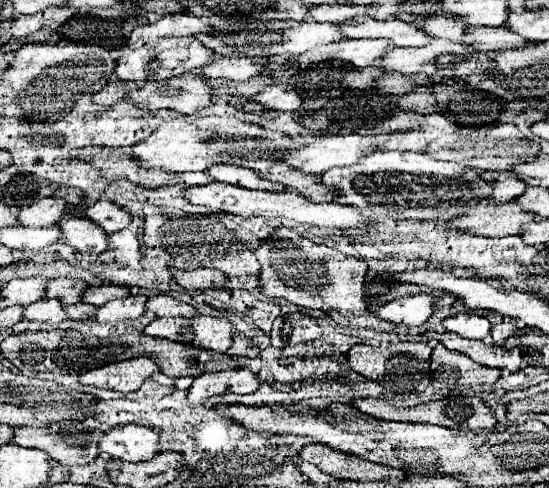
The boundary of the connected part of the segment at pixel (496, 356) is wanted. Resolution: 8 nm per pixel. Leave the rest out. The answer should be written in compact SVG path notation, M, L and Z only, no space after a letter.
M434 333L436 339L440 343L444 343L448 349L460 351L464 355L468 355L472 361L480 363L480 365L488 365L488 367L498 367L498 369L508 369L508 371L518 371L520 363L522 363L522 355L520 349L504 349L504 347L496 347L496 345L486 345L482 341L474 341L474 339L464 339L456 333Z

